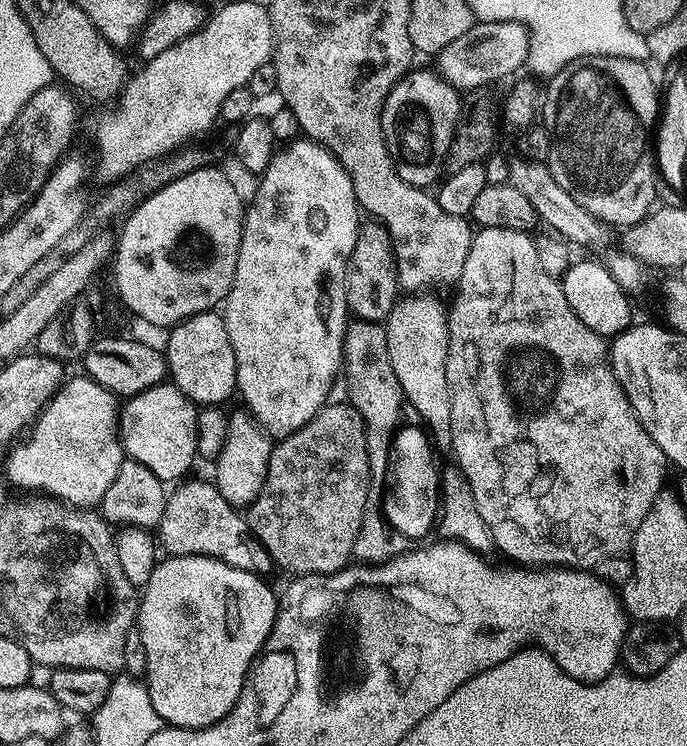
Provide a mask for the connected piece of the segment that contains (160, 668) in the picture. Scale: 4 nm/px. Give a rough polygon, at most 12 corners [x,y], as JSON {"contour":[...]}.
{"contour":[[168,556],[138,600],[146,687],[211,728],[264,651],[278,596],[209,556]]}

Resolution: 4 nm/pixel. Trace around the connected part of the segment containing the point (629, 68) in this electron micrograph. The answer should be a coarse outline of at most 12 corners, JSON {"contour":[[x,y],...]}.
{"contour":[[582,56],[547,81],[546,163],[608,226],[657,203],[648,66]]}

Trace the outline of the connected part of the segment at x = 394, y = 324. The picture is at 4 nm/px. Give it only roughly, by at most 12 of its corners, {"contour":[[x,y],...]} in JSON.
{"contour":[[404,298],[388,315],[390,366],[437,449],[452,447],[448,318]]}

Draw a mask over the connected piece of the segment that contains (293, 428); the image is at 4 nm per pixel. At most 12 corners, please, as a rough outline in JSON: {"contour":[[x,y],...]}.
{"contour":[[307,138],[244,214],[222,305],[268,435],[329,403],[362,209]]}

